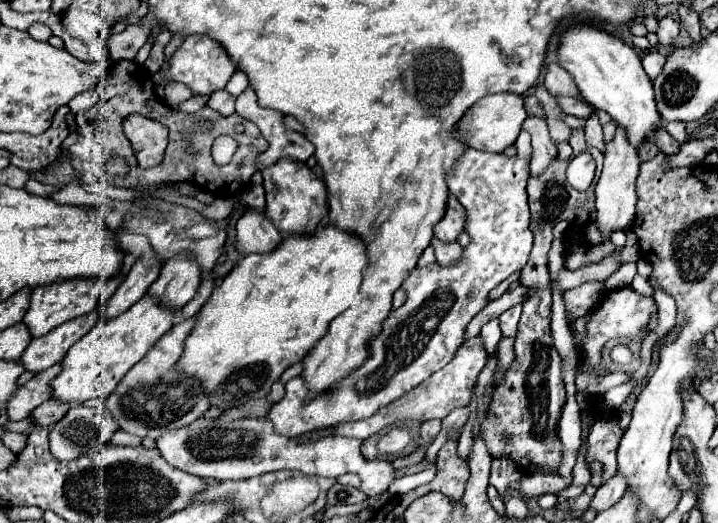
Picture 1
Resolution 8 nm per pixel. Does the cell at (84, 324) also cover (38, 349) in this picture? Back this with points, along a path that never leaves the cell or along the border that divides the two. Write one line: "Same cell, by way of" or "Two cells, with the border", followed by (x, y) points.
Same cell, by way of (60, 331)

